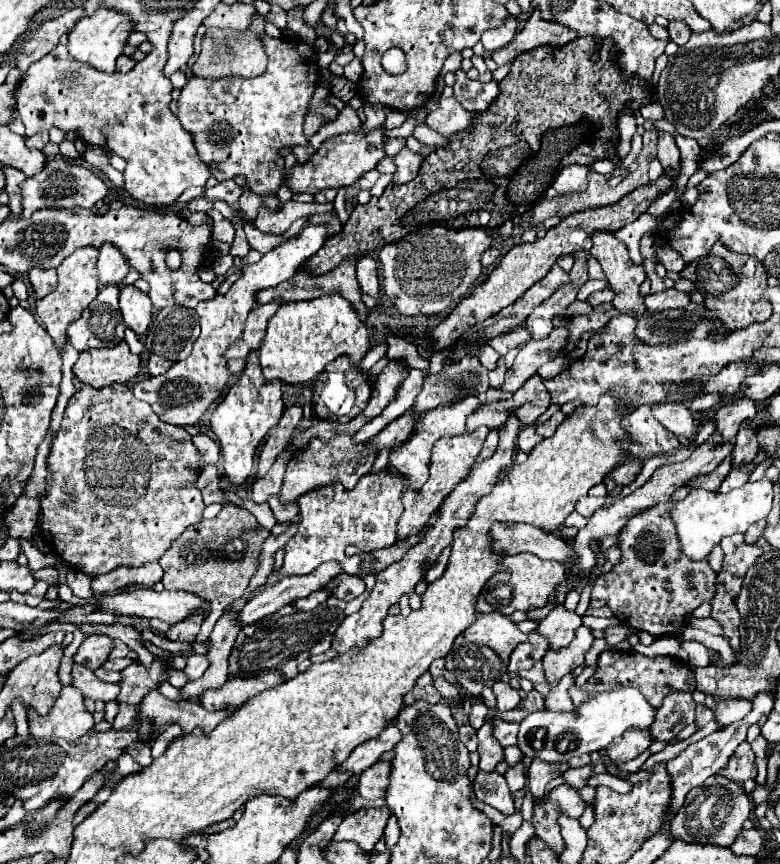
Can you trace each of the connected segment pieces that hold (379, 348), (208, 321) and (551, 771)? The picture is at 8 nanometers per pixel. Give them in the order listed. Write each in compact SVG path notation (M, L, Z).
M380 344L368 351L362 359L359 367L361 370L368 372L383 356L386 355L388 344Z
M306 223L296 237L284 241L278 249L266 253L258 263L244 265L242 267L244 275L224 295L216 295L214 299L204 301L196 307L196 313L200 315L202 333L196 339L190 357L172 365L164 375L150 377L136 383L132 389L134 397L146 401L164 423L182 425L182 427L196 425L200 417L206 413L206 409L216 399L220 399L222 391L226 389L232 377L232 373L226 367L228 359L224 357L224 353L234 341L242 337L244 321L248 313L254 309L258 293L288 281L304 265L304 261L308 261L308 257L312 257L324 245L324 241L326 241L326 225Z
M538 757L530 763L528 767L528 789L530 793L540 799L544 797L544 789L546 785L558 777L560 771L558 771L558 765L552 765L552 763L546 763L546 761L540 761Z

